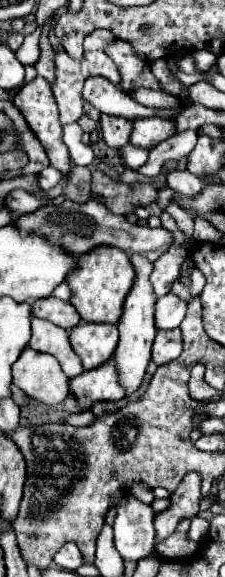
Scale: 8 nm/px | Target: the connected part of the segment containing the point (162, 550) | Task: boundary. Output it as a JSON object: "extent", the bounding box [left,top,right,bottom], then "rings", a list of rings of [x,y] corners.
{"extent":[156,519,198,557],"rings":[[[184,519],[170,537],[156,543],[156,551],[160,555],[178,555],[178,557],[192,555],[198,549],[198,543],[188,539],[188,529],[190,529],[190,521]]]}

